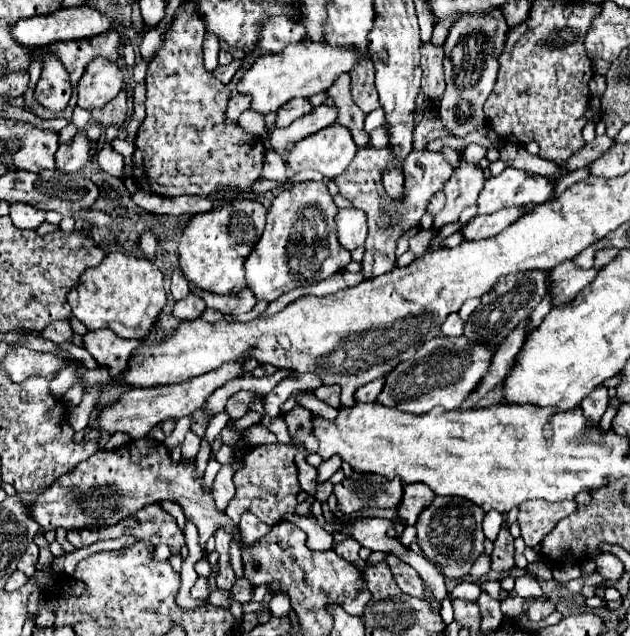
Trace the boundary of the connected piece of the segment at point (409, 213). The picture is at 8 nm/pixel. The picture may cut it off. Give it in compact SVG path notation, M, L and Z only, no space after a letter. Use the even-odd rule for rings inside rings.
M359 148L357 156L351 160L349 168L335 178L335 184L339 188L339 194L343 198L347 198L355 208L363 208L363 212L369 218L369 236L365 240L365 256L361 262L361 274L369 280L381 274L387 274L389 270L393 270L393 264L397 260L395 256L395 246L397 240L413 226L419 224L421 216L427 210L429 198L443 190L445 180L449 180L449 176L453 174L451 164L443 158L441 152L411 152L405 158L405 164L401 166L401 170L405 172L405 196L401 200L393 200L383 186L383 172L385 172L385 164L389 164L389 160L393 160L393 154L389 152L389 148Z

